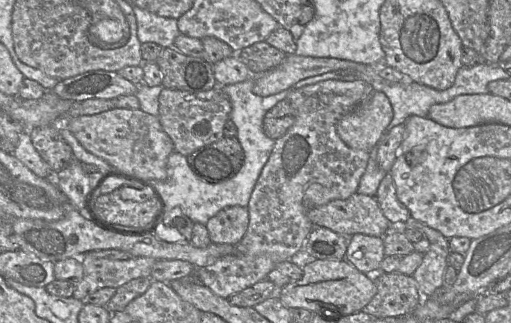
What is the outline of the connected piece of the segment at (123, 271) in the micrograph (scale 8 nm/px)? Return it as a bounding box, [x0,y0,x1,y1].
[72,257,157,301]

